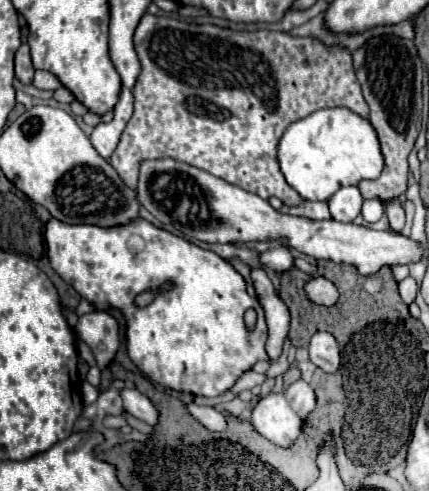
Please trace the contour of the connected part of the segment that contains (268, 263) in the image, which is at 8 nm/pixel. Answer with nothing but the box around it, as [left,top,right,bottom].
[259,248,293,274]

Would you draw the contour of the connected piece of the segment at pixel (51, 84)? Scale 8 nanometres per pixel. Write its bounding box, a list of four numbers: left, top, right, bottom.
[33,70,61,90]

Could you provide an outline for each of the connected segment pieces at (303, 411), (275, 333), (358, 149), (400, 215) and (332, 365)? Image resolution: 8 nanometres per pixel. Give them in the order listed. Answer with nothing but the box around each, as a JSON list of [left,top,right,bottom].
[[285,380,315,420],[251,270,289,362],[279,106,383,202],[387,202,405,232],[309,330,341,372]]

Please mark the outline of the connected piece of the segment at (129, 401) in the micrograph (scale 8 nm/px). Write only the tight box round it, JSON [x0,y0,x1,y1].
[121,388,157,426]

